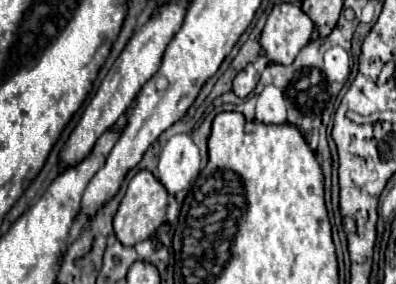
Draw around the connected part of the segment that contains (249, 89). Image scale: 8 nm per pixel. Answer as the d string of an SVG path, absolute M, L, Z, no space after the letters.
M248 64L248 66L246 66L244 70L240 70L238 76L234 78L232 92L234 92L236 96L240 96L240 98L248 98L248 96L254 92L258 80L260 80L260 74L256 72L254 64Z

